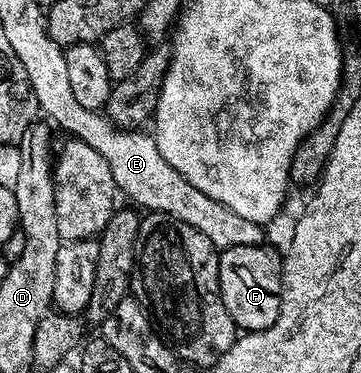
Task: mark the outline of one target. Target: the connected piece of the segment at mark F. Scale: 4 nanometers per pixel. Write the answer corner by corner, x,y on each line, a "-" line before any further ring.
263,242
256,246
232,246
218,253
218,281
222,301
243,333
268,330
268,326
272,326
280,314
283,253
268,245

